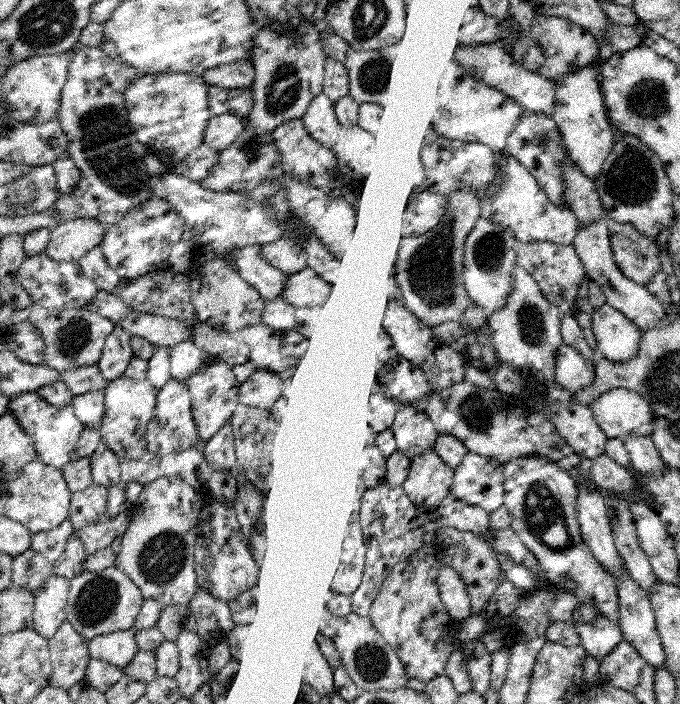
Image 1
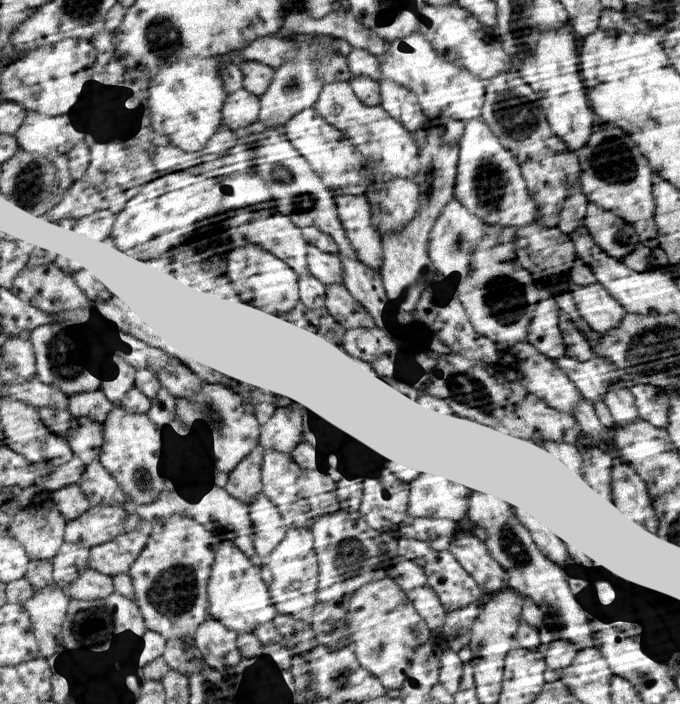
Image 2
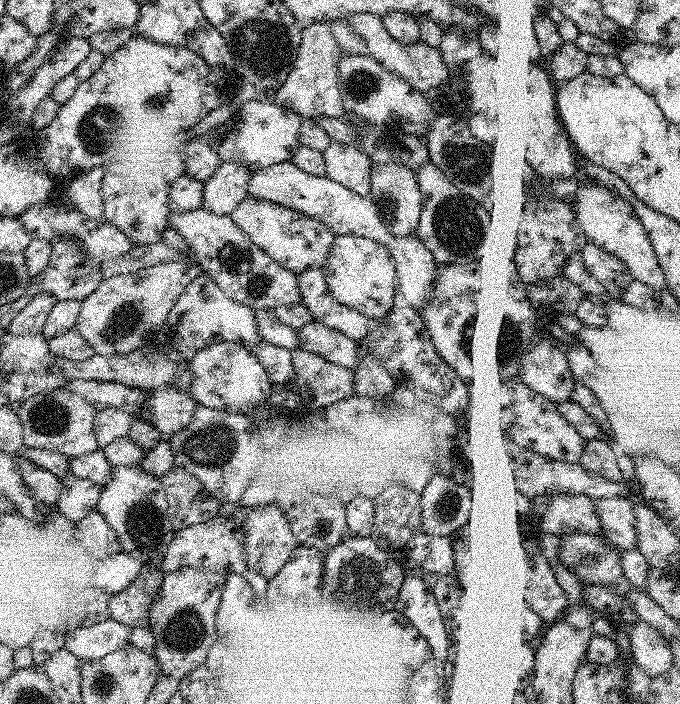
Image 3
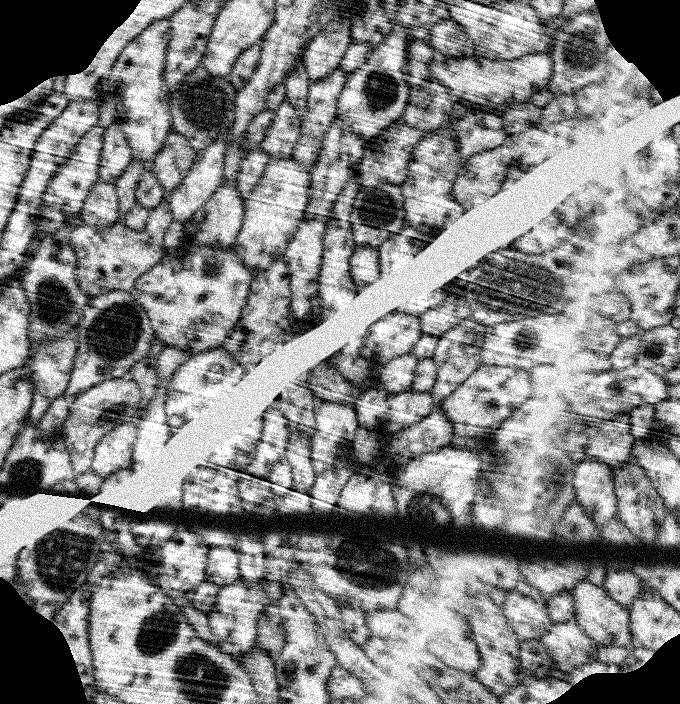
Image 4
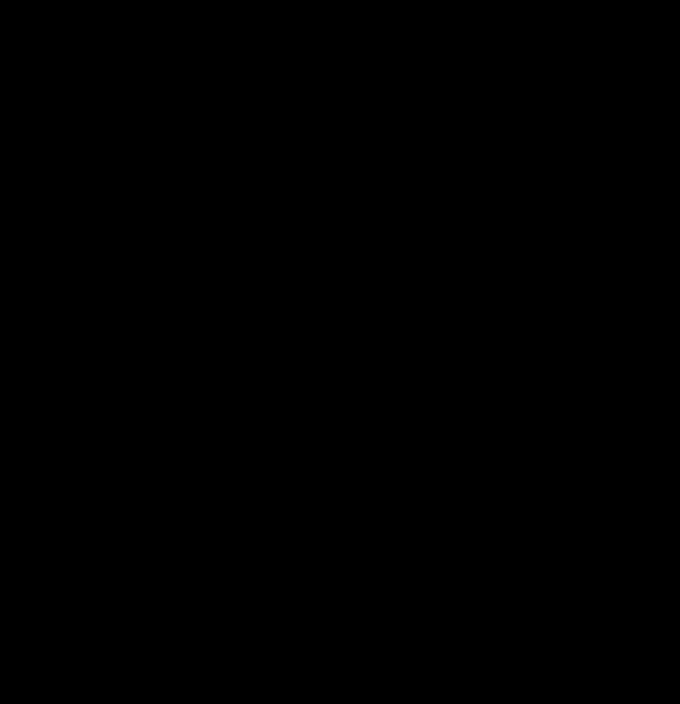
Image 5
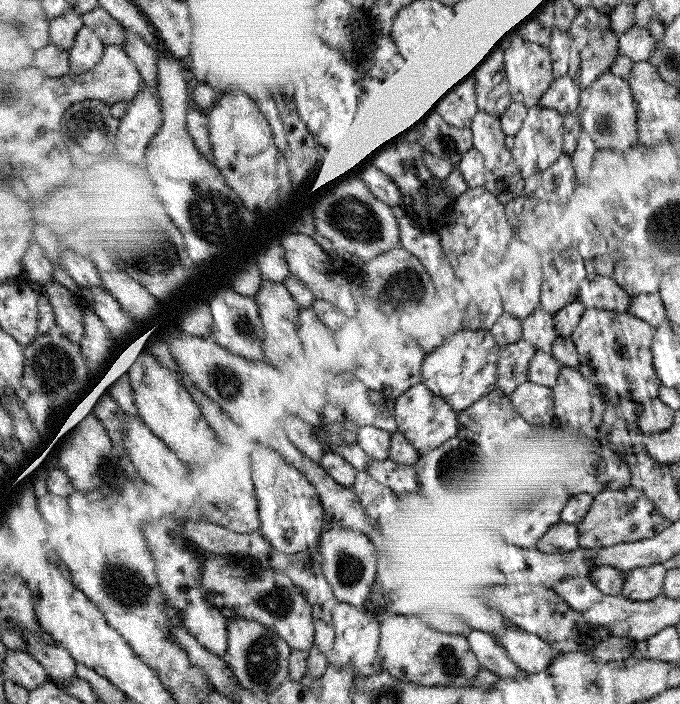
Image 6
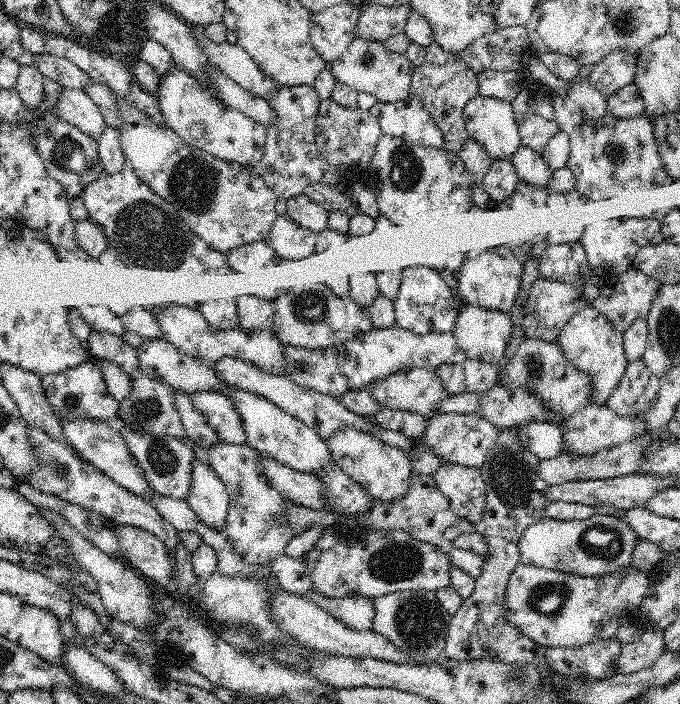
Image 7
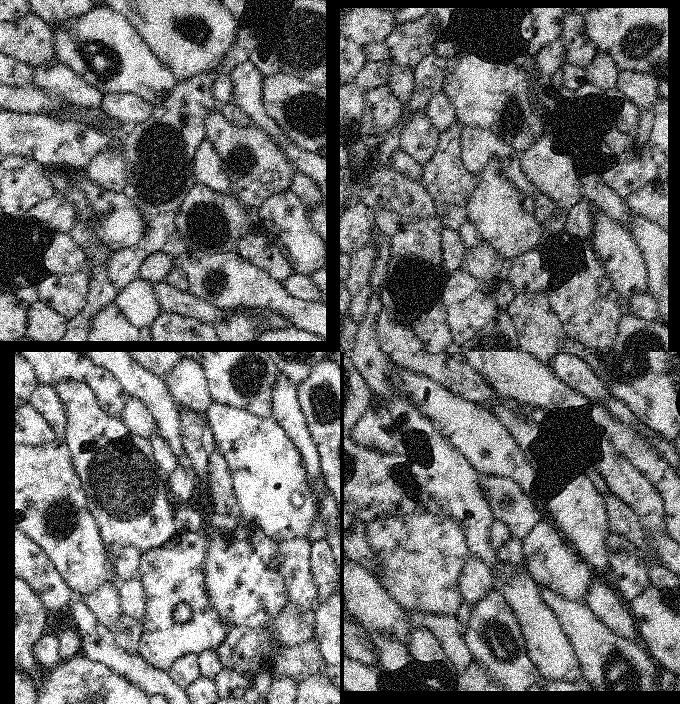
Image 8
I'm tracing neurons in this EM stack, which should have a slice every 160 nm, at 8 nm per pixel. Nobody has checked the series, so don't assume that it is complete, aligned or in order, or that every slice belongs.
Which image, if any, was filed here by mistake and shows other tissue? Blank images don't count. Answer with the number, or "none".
none

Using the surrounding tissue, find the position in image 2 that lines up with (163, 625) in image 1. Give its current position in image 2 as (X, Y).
(173, 656)

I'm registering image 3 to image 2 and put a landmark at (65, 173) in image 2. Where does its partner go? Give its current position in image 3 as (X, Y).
(36, 264)

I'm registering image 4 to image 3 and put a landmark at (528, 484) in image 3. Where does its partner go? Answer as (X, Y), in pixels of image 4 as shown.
(331, 171)

